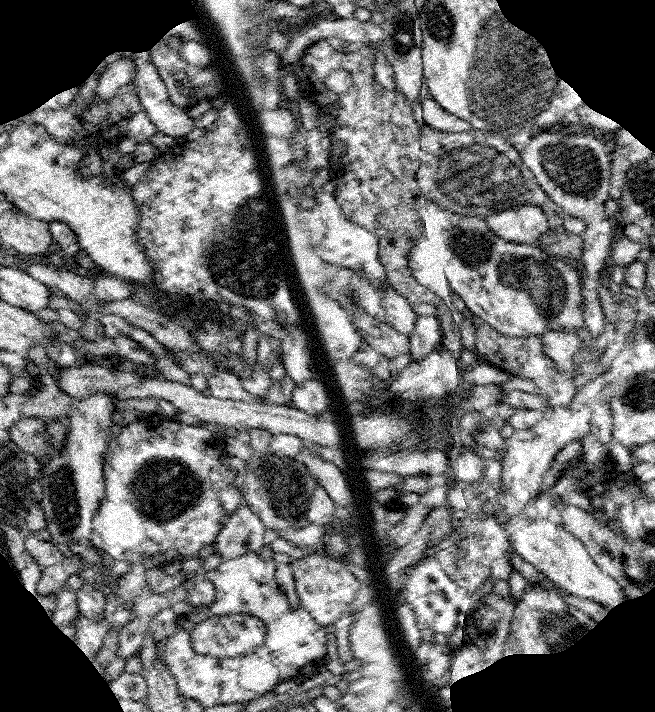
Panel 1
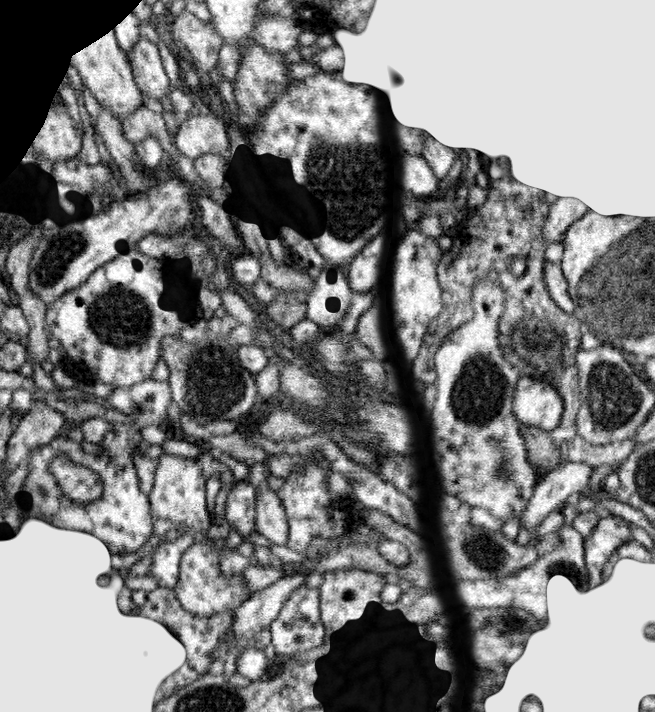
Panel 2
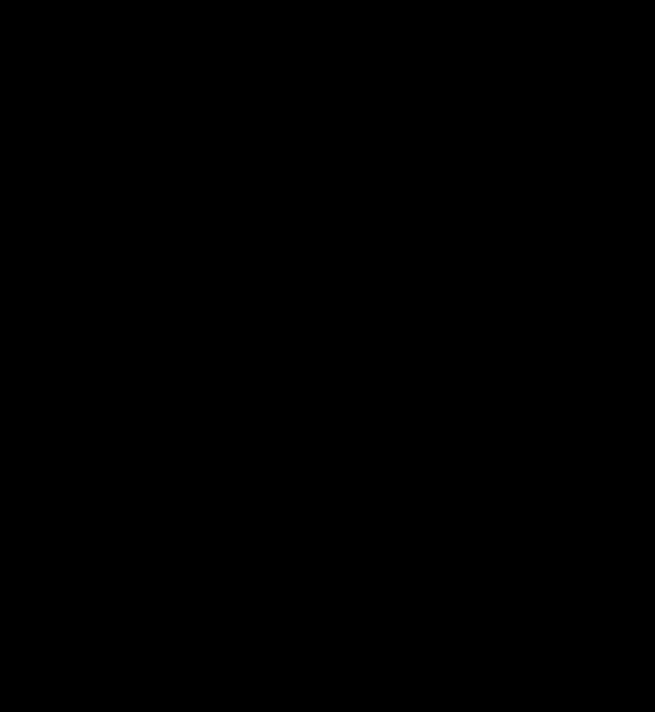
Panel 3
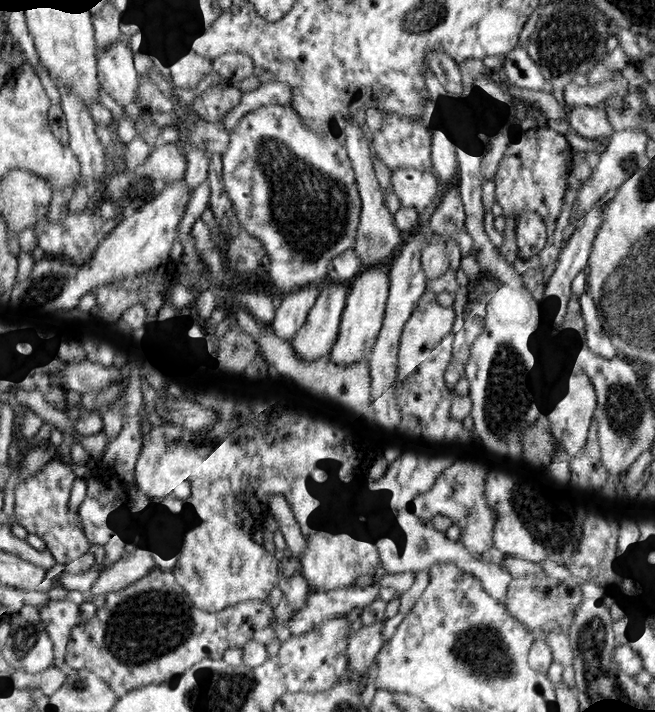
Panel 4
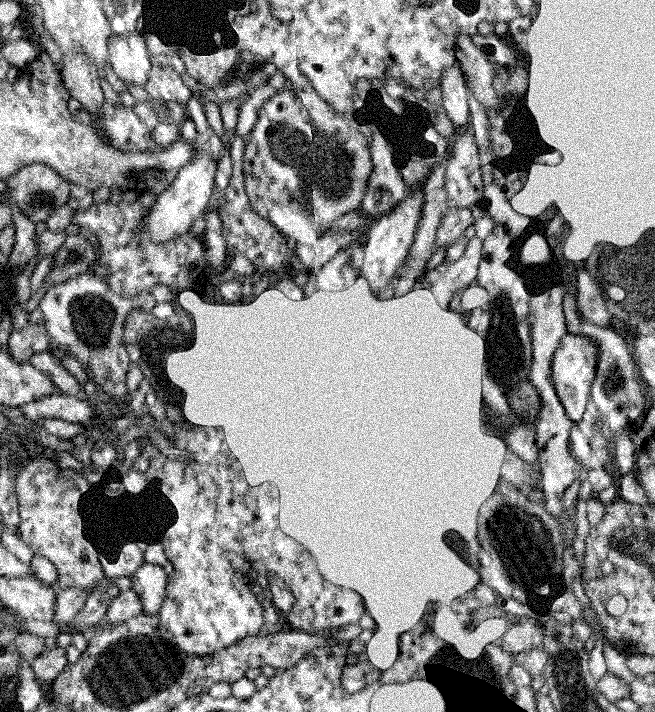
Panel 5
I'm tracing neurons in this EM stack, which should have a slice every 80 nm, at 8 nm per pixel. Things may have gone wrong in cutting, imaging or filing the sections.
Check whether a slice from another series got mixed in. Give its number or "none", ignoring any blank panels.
none

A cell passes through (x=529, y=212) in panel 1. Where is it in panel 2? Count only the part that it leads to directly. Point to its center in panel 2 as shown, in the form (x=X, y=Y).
(x=537, y=406)

